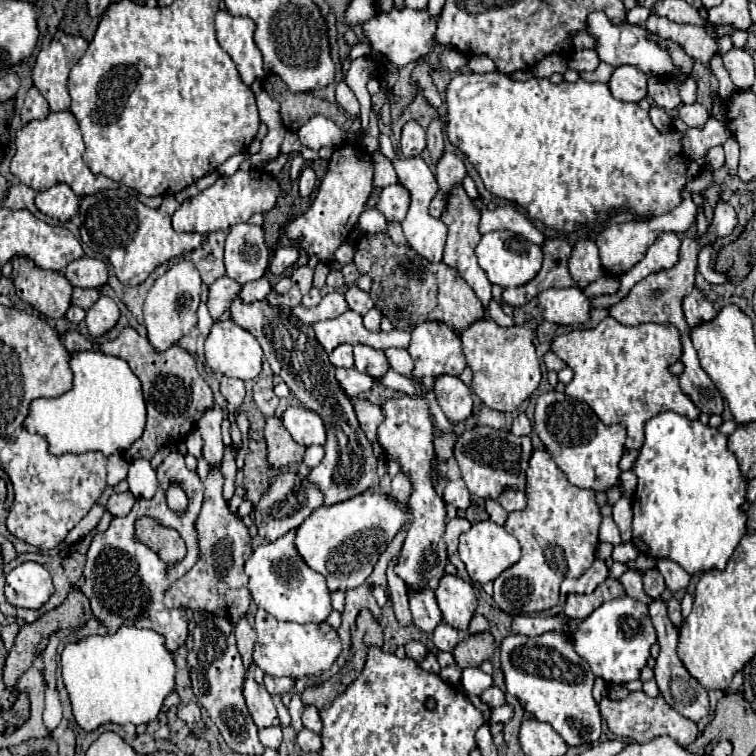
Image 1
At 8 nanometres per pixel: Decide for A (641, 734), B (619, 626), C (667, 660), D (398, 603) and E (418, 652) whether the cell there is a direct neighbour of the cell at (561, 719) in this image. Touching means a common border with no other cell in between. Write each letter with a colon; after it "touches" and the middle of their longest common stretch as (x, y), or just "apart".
A: touches (599, 712)
B: touches (581, 657)
C: apart
D: apart
E: apart

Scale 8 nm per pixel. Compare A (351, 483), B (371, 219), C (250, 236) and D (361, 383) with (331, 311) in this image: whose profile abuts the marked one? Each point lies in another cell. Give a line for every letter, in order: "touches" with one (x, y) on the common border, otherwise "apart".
A: touches (299, 318)
B: apart
C: apart
D: apart

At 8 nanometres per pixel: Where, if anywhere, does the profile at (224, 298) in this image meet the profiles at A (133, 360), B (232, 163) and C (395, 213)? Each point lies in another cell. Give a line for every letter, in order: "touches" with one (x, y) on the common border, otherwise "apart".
A: apart
B: apart
C: apart

